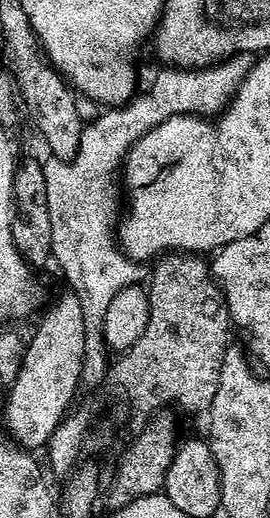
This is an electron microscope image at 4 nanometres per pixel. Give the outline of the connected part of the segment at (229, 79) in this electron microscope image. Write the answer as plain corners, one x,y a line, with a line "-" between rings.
234,54
216,65
206,66
205,69
175,69
164,67
157,73
152,84
146,89
162,109
166,109
168,118
183,116
214,117
230,104
235,91
242,85
248,71
253,65
249,54

